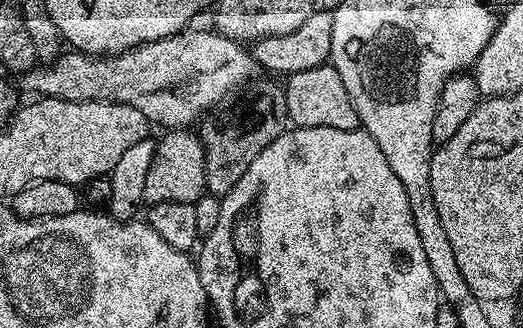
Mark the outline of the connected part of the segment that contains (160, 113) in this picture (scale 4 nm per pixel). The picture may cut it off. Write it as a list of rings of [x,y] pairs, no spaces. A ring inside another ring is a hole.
[[[197,28],[183,29],[125,53],[104,57],[65,51],[54,61],[38,64],[20,74],[19,85],[21,81],[22,90],[37,92],[33,94],[41,97],[130,105],[135,111],[143,111],[154,126],[166,125],[164,128],[169,131],[189,127],[193,120],[194,124],[202,115],[216,110],[224,97],[252,82],[253,72],[259,69],[252,52],[242,42],[227,39],[212,28]]]

